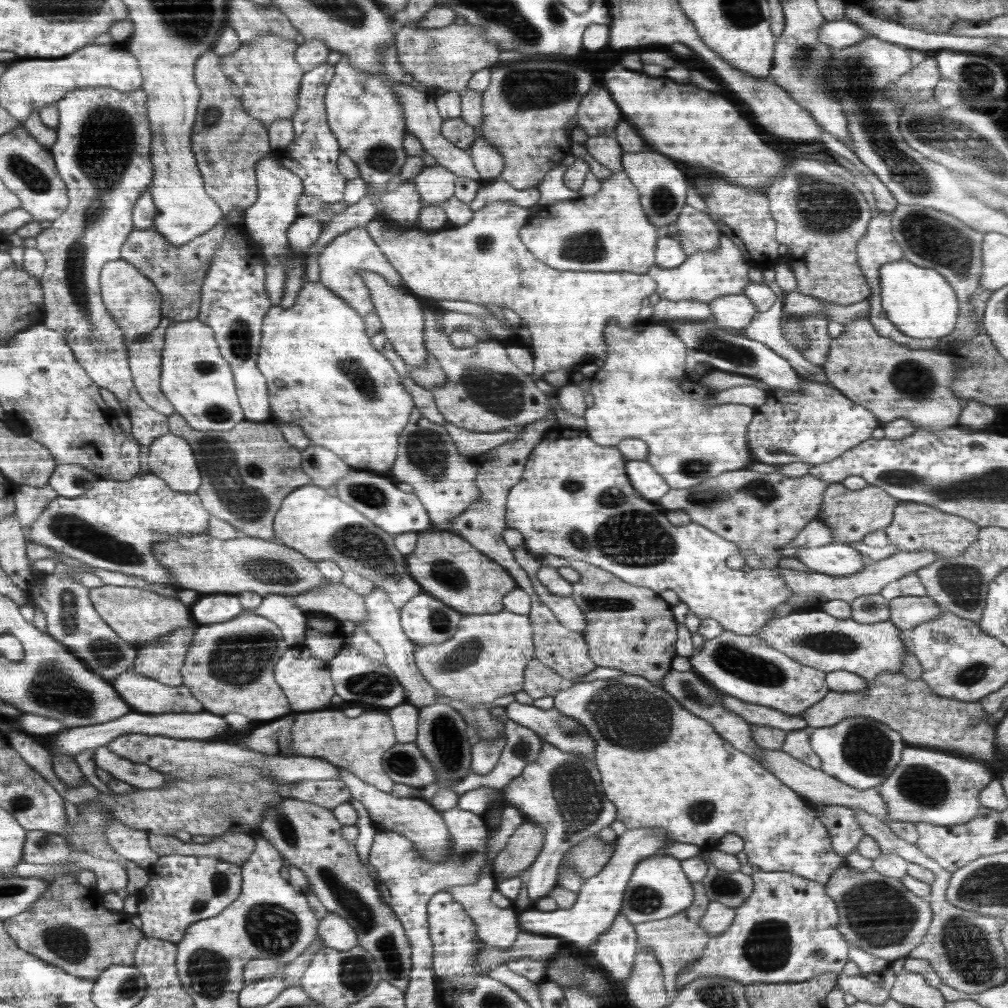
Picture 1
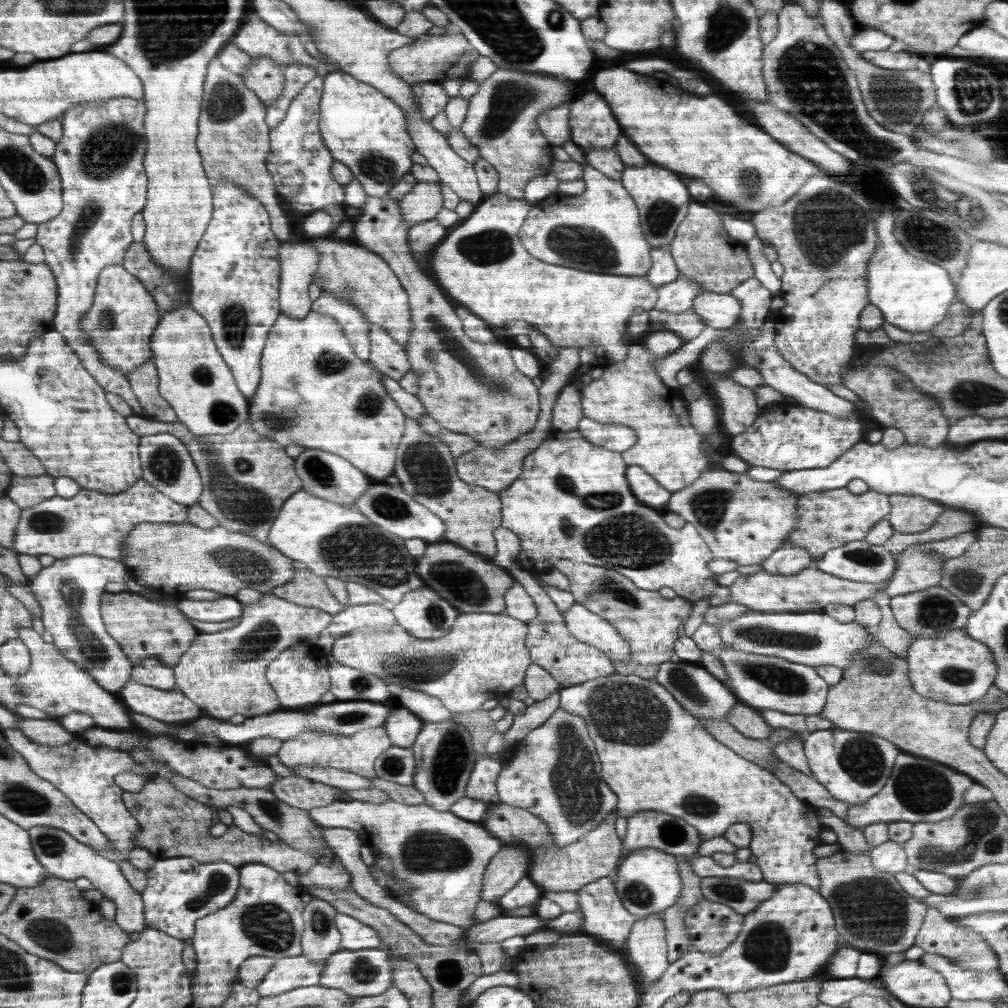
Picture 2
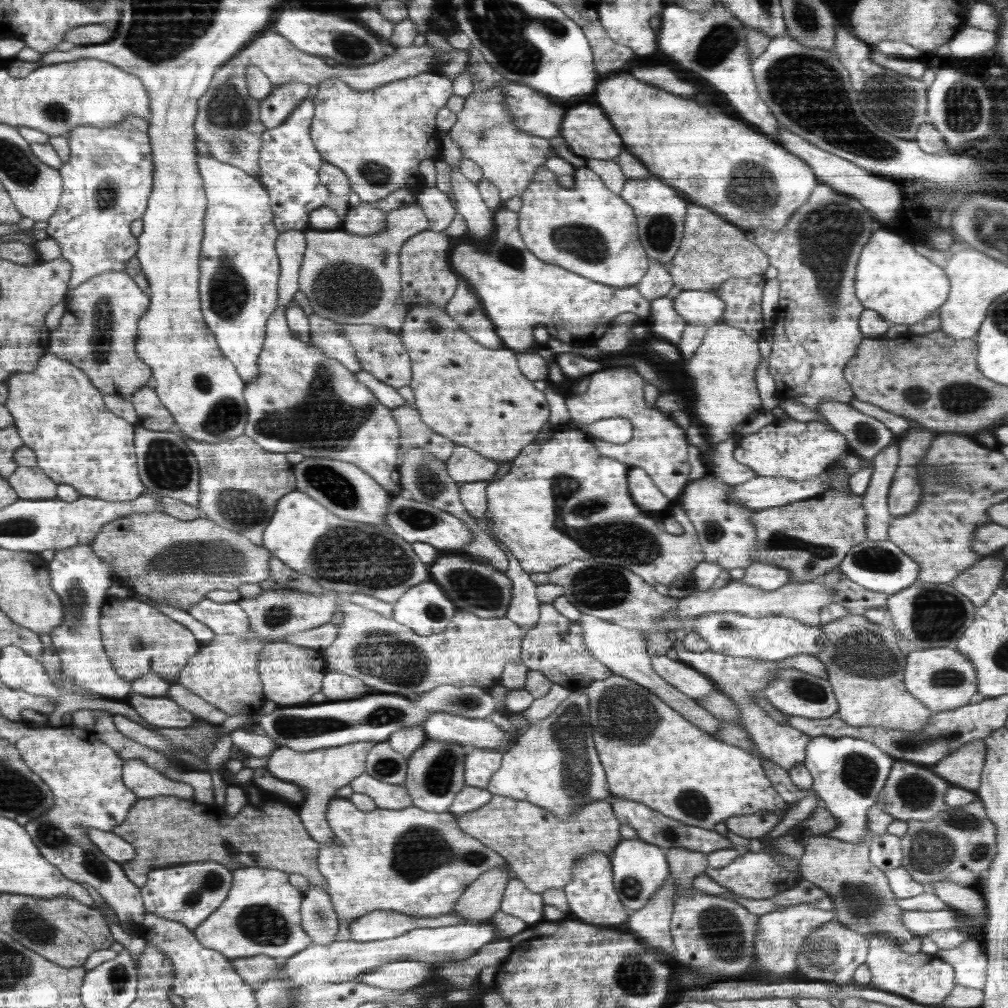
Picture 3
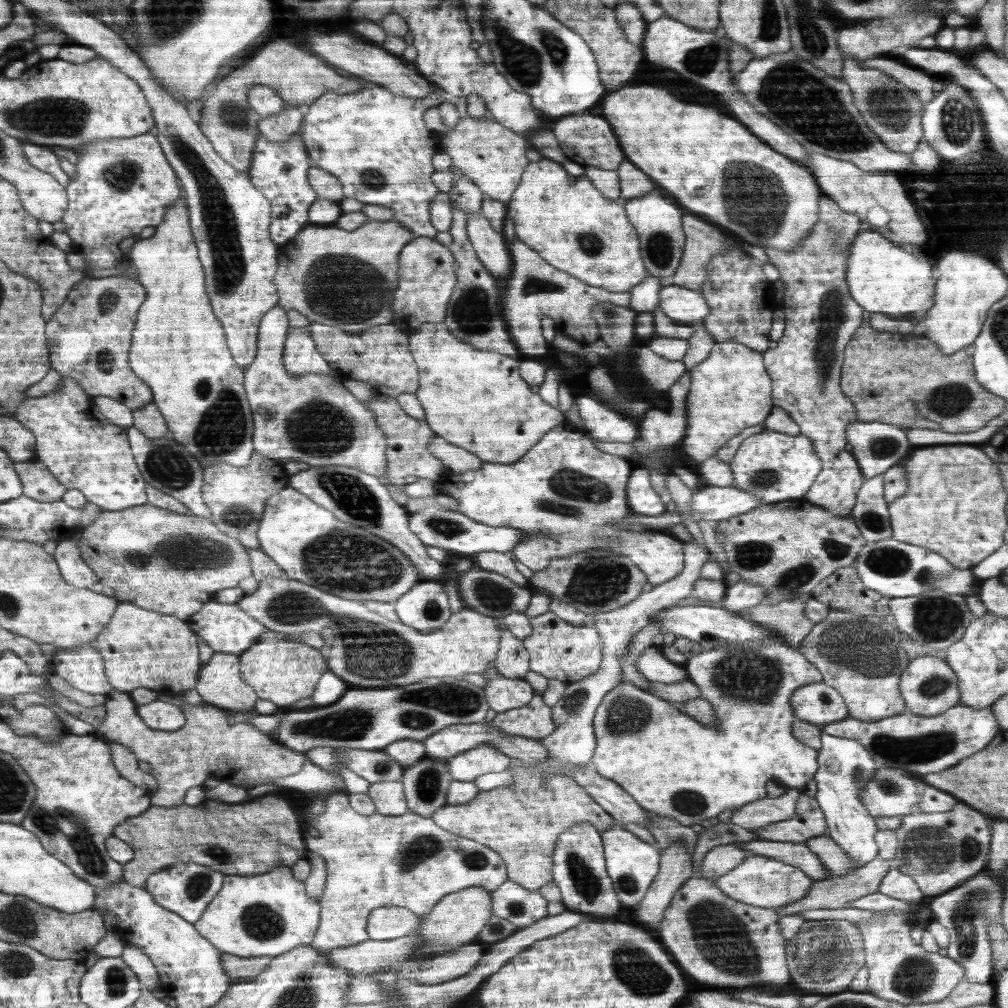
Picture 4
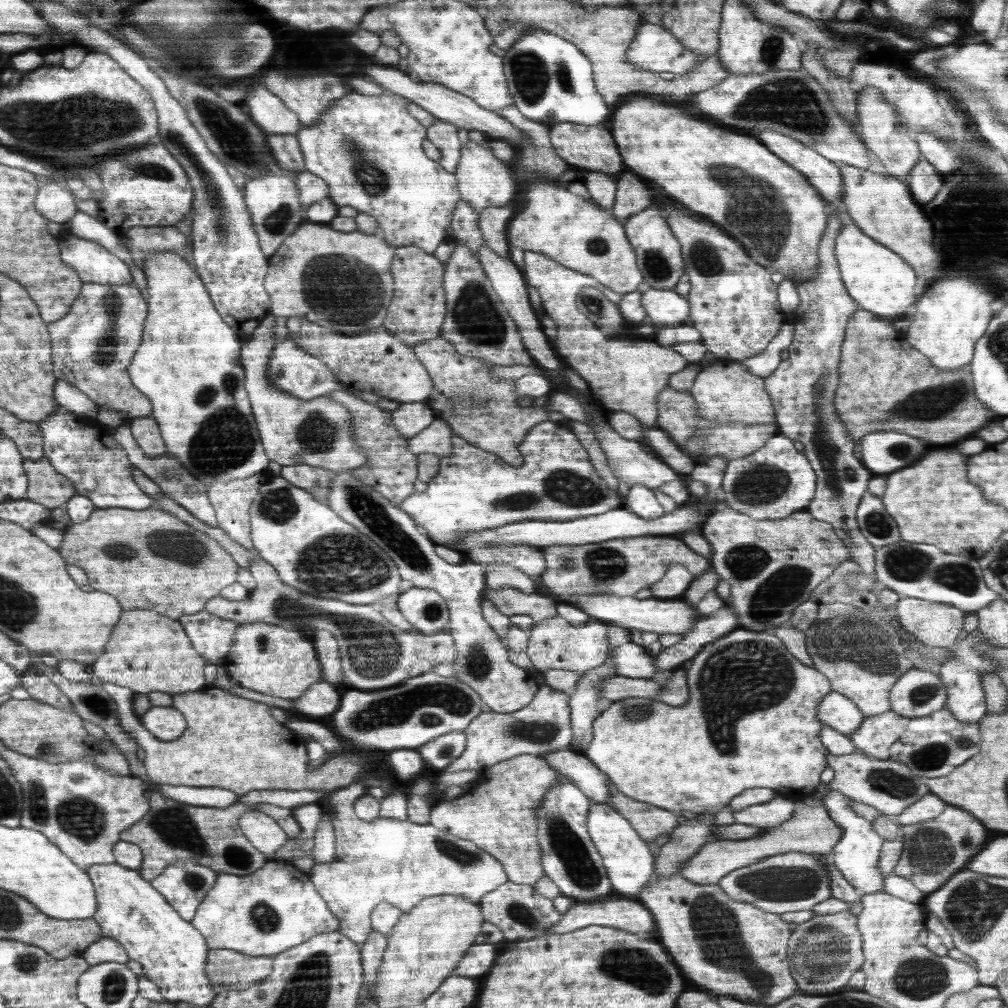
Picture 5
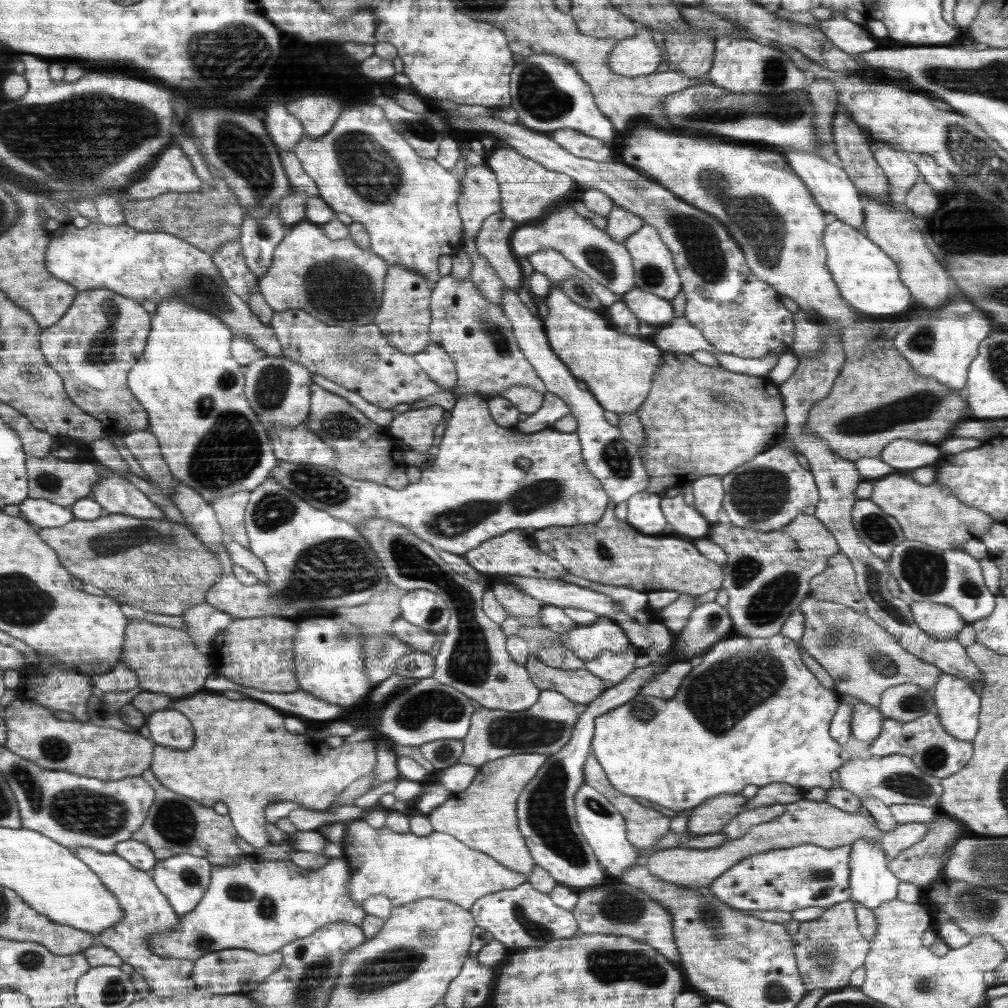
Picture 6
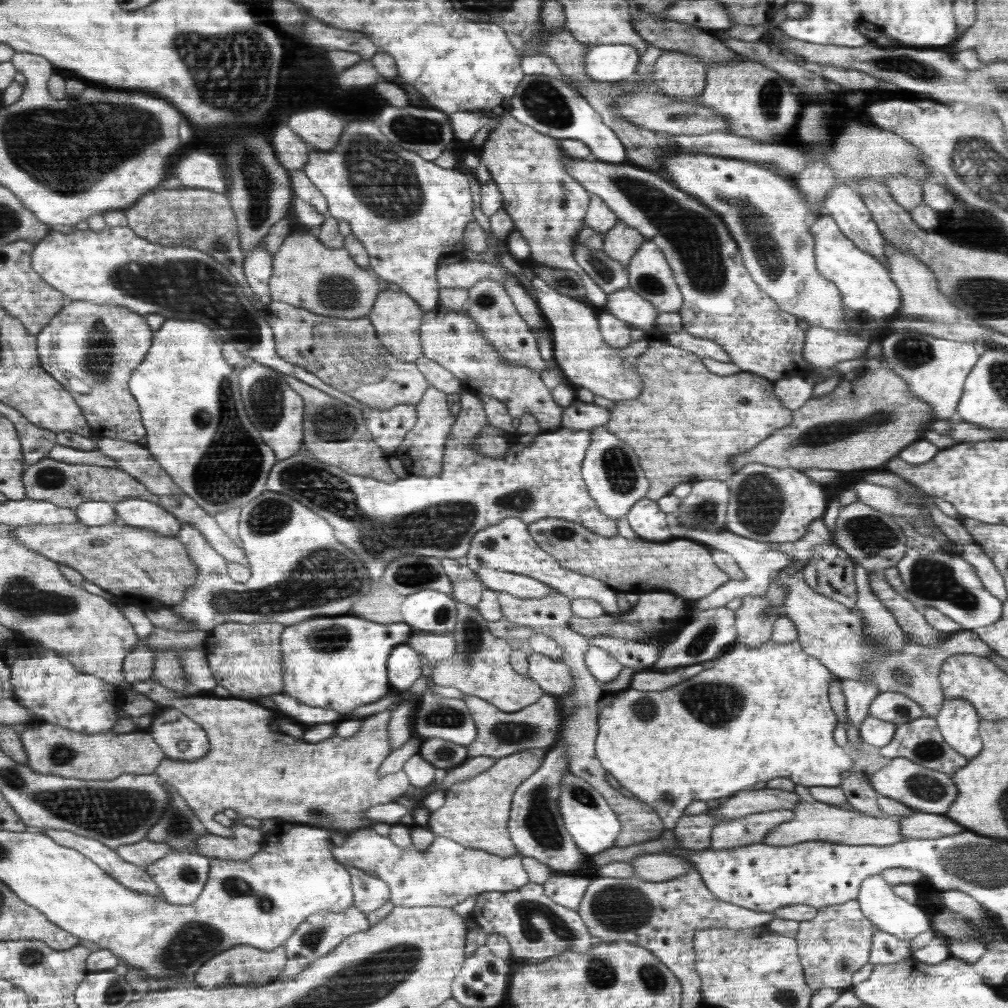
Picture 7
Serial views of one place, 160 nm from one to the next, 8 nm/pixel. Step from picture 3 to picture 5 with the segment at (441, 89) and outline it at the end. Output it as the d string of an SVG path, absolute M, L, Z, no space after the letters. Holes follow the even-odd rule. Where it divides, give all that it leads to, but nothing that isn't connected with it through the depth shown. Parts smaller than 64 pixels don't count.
M348 94L332 104L332 108L319 116L313 125L302 126L295 134L303 152L306 171L319 176L329 186L329 198L338 207L357 208L378 221L378 235L400 248L418 245L427 253L446 241L446 229L451 226L455 210L461 199L454 174L448 174L424 150L426 127L409 112L407 100L391 94Z

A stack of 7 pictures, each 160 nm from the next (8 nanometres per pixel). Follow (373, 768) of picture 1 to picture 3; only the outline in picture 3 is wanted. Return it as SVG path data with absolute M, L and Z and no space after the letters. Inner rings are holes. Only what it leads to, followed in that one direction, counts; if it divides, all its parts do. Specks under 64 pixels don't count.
M238 728L231 732L234 746L240 750L248 752L250 758L256 758L254 762L263 764L270 775L279 780L296 784L304 792L304 801L302 806L298 806L298 814L303 820L306 831L310 837L318 844L334 844L335 834L326 823L326 810L328 802L336 799L340 788L350 784L358 776L365 773L366 757L375 745L374 741L360 741L359 743L350 743L342 747L328 747L310 752L293 751L285 746L275 747L275 742L268 735L251 733L250 731Z

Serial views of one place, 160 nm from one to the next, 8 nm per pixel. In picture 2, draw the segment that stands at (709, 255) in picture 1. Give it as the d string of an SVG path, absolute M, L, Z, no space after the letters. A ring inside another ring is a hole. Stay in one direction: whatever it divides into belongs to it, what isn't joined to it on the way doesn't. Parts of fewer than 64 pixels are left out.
M679 276L676 280L657 288L657 301L654 310L668 314L682 314L692 309L692 302L705 288L690 277Z

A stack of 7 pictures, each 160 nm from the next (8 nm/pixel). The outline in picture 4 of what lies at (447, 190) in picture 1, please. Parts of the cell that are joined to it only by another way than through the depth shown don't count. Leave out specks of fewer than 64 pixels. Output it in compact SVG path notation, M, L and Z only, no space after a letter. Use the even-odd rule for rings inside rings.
M394 219L369 220L352 232L335 224L308 224L294 239L278 246L279 270L274 278L279 290L278 306L284 312L295 310L311 322L332 325L348 333L362 333L371 327L391 324L395 291L399 286L399 255L415 237L408 227Z

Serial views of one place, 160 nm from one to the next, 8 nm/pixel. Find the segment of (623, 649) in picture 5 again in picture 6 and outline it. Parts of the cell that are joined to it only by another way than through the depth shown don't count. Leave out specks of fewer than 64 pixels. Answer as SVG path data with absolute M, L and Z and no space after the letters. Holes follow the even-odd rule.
M628 645L622 652L604 651L598 658L585 663L585 669L604 680L610 680L615 685L635 669L634 662L642 650L635 645Z

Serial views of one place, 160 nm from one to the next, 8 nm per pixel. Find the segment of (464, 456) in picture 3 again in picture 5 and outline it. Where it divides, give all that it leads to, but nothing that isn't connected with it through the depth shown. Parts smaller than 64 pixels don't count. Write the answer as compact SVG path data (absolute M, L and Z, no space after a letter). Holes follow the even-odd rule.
M436 418L425 431L408 440L408 448L416 454L429 452L438 457L450 456L453 454L450 438L452 438L452 432L448 423Z

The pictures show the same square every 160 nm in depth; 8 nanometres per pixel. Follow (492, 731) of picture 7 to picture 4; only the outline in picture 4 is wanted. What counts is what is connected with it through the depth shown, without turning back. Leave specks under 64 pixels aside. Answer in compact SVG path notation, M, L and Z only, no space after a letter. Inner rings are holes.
M536 694L524 707L503 713L494 713L492 719L486 721L498 727L505 735L521 736L539 741L554 730L552 709L544 704L543 697ZM481 744L470 751L448 759L452 781L472 782L488 772L502 772L514 761L507 753L500 752L491 744Z

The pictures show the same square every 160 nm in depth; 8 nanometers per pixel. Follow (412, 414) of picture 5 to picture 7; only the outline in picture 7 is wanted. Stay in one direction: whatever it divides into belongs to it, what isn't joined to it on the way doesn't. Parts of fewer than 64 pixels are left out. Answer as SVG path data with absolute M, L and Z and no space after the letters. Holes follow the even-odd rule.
M429 383L426 394L415 406L418 422L408 432L407 437L400 444L400 448L394 452L410 475L436 476L443 471L443 454L447 449L448 438L452 434L452 427L455 424L457 415L450 411L450 403L447 394Z

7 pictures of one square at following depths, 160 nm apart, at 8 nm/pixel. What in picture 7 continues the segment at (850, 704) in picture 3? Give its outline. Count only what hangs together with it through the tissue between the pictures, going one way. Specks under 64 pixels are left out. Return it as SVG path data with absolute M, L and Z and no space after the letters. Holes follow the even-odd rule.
M776 572L769 582L786 587L783 608L798 631L797 641L803 651L817 658L839 680L873 680L879 692L904 693L915 700L924 710L926 717L935 718L944 702L939 674L942 663L955 654L976 654L981 657L995 655L974 632L960 630L951 634L938 648L928 648L916 643L908 643L899 651L883 653L863 631L863 614L856 608L848 608L832 600L804 582L804 574L784 575Z

